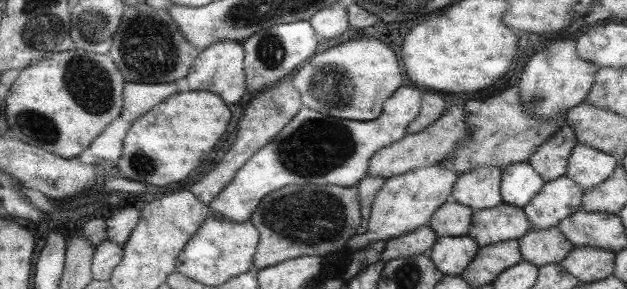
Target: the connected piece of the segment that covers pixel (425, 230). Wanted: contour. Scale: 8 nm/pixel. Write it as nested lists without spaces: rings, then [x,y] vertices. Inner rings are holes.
[[[428,224],[420,226],[410,233],[386,240],[379,261],[386,263],[394,258],[427,253],[437,238]]]

